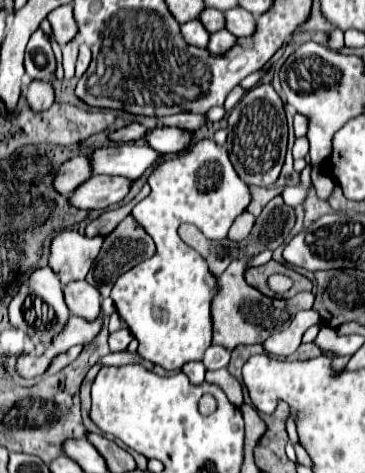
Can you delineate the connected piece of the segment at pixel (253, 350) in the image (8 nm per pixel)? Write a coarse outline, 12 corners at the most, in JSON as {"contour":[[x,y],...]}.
{"contour":[[260,344],[239,345],[231,351],[229,373],[241,381],[244,402],[251,404],[241,379],[249,357],[264,353]]}

